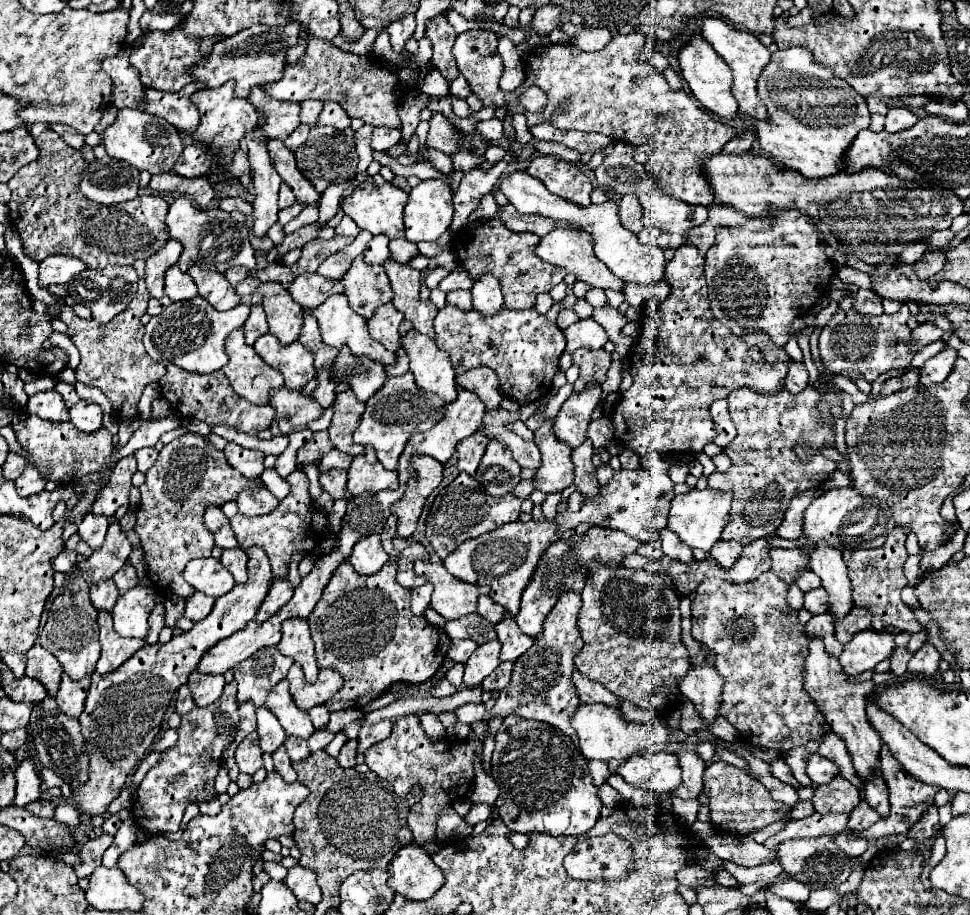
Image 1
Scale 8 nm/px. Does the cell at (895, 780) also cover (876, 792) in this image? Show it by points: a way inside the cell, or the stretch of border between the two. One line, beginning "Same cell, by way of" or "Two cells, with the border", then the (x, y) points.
Two cells, with the border (877, 773), (881, 775), (881, 777), (885, 780), (890, 803), (889, 814), (886, 817), (881, 817)

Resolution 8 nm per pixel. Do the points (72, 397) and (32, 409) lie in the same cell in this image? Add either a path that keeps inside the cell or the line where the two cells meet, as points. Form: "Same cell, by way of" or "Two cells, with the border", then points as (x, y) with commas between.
Two cells, with the border (54, 389), (56, 390), (56, 392), (58, 392), (58, 394), (62, 395), (62, 398), (64, 399), (64, 404), (66, 405), (66, 408), (69, 409)

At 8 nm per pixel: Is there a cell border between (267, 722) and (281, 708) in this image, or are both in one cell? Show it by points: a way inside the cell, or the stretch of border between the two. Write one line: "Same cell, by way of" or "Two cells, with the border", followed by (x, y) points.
Two cells, with the border (264, 705), (278, 718), (278, 722), (286, 731), (287, 736)

